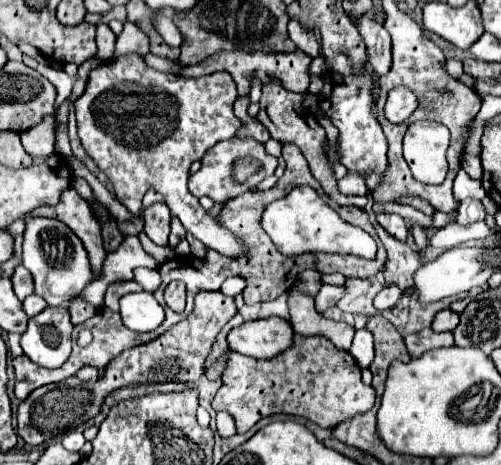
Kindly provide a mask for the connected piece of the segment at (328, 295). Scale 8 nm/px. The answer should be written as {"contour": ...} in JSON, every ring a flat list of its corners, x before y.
{"contour":[[322,286,320,292,314,296,316,310,320,314,324,314,324,310,330,308,330,306,334,306,342,294,344,294,344,288,342,286]]}

